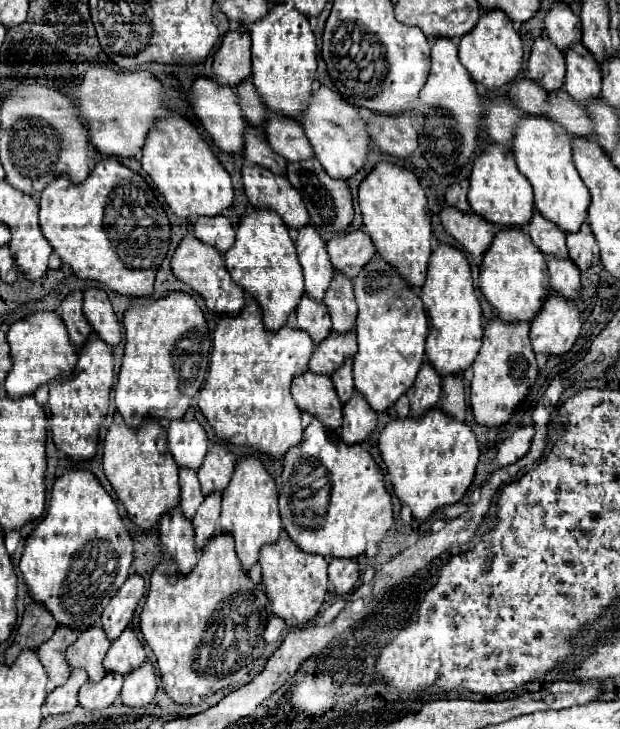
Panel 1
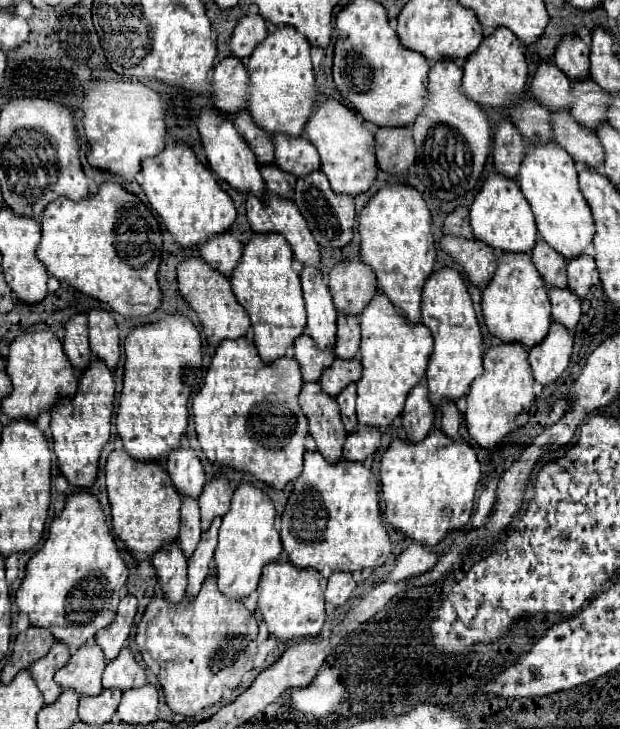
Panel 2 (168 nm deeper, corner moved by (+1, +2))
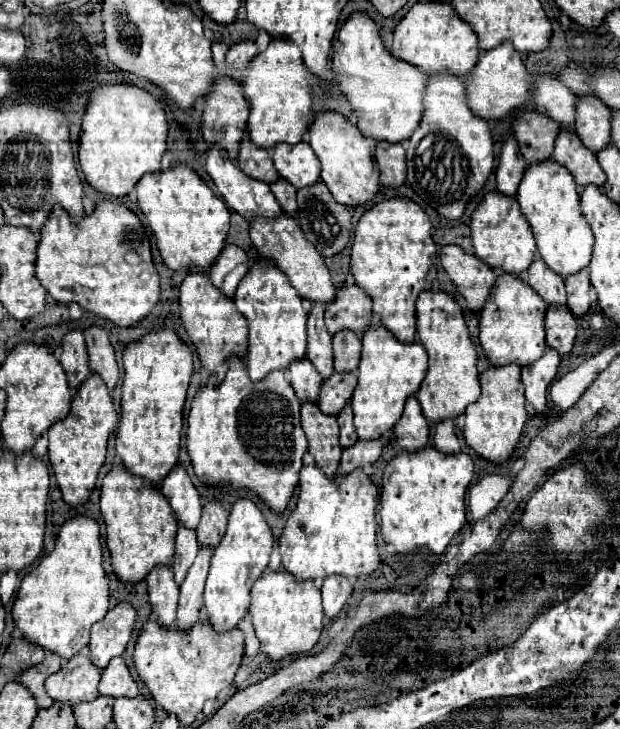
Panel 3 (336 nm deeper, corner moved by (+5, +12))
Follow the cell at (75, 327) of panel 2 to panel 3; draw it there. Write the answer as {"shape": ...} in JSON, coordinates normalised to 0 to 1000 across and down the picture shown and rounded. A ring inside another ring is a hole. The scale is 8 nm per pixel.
{"shape":[[[129,453],[110,455],[110,461],[103,461],[97,499],[100,499],[100,505],[110,516],[113,532],[119,532],[119,535],[148,513],[145,502],[142,502],[135,461],[132,461]]]}

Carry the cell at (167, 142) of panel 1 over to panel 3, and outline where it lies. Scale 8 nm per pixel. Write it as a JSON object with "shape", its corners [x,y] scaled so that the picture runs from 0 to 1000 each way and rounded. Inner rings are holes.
{"shape":[[[287,225],[277,233],[232,241],[219,252],[219,269],[223,285],[235,296],[239,313],[252,326],[258,351],[274,370],[335,370],[345,362],[368,324],[371,288],[352,269],[342,266],[342,261],[323,247],[313,233]]]}

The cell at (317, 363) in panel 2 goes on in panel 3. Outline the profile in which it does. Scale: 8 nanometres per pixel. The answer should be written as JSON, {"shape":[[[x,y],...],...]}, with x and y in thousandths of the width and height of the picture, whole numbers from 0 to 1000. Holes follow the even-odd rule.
{"shape":[[[490,491],[490,494],[484,494],[465,505],[465,524],[474,532],[484,551],[500,549],[500,551],[513,554],[513,538],[519,529],[519,516],[513,516],[513,510],[500,499],[500,494]]]}

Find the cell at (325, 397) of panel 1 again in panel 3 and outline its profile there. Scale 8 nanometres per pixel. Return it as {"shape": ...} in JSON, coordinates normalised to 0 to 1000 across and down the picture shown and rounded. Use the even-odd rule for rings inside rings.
{"shape":[[[487,551],[487,590],[497,601],[497,620],[506,626],[516,645],[539,656],[548,636],[548,606],[545,606],[545,576],[542,571],[526,571],[503,551]]]}

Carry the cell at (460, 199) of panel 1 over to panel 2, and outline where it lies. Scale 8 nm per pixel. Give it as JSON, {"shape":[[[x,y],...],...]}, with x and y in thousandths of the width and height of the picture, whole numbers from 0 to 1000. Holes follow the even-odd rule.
{"shape":[[[739,283],[735,288],[729,288],[719,296],[719,302],[716,302],[716,318],[719,321],[748,324],[748,326],[761,326],[758,302],[755,302],[755,283]]]}

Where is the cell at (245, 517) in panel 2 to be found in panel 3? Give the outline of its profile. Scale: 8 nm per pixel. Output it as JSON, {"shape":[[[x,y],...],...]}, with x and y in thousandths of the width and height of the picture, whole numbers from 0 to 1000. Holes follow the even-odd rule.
{"shape":[[[387,683],[371,700],[368,727],[342,760],[339,787],[329,809],[329,840],[345,867],[368,867],[371,861],[381,861],[384,853],[397,845],[403,831],[403,807],[432,776],[439,749],[442,738],[423,702],[403,683]]]}

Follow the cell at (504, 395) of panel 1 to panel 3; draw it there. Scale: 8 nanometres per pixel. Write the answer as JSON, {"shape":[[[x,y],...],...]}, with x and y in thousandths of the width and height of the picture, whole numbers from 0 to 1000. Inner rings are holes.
{"shape":[[[790,502],[774,513],[777,540],[768,554],[752,560],[752,582],[748,582],[748,604],[752,609],[781,631],[797,636],[813,636],[826,628],[826,620],[842,598],[842,587],[852,576],[845,557],[845,532],[839,521],[839,505],[823,502]]]}

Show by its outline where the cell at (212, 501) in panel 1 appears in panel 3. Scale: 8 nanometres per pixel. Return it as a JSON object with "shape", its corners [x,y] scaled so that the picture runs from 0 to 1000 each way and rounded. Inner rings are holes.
{"shape":[[[323,752],[316,771],[310,774],[306,785],[300,787],[300,796],[290,804],[290,826],[287,826],[287,845],[284,856],[290,856],[290,864],[306,864],[323,850],[326,837],[326,812],[339,779],[339,752]]]}

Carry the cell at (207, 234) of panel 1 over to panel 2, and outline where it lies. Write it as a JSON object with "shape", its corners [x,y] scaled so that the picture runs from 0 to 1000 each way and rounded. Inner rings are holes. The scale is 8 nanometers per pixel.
{"shape":[[[371,318],[345,321],[345,326],[323,337],[323,351],[352,373],[371,379],[390,351],[390,335]]]}

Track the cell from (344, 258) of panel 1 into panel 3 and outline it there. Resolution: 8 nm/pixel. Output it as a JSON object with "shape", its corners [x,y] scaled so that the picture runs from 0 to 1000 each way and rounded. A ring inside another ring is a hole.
{"shape":[[[577,392],[545,395],[542,412],[526,425],[526,450],[539,461],[548,453],[584,458],[600,444],[600,412]]]}

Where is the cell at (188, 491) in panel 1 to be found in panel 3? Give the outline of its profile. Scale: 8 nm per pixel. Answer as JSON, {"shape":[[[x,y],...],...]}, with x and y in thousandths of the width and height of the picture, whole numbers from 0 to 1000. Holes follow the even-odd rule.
{"shape":[[[290,722],[284,733],[284,763],[277,774],[281,796],[290,804],[294,796],[300,793],[300,785],[306,782],[306,774],[313,774],[313,763],[319,760],[319,743],[316,743],[316,730],[306,730],[306,724]]]}

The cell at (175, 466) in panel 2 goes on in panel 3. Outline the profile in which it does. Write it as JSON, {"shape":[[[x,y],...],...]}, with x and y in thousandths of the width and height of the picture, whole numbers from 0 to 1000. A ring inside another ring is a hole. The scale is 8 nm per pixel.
{"shape":[[[290,636],[261,661],[261,678],[274,689],[274,697],[284,713],[294,722],[303,722],[306,727],[313,727],[323,713],[326,689],[319,680],[319,669],[310,664],[306,653]]]}

